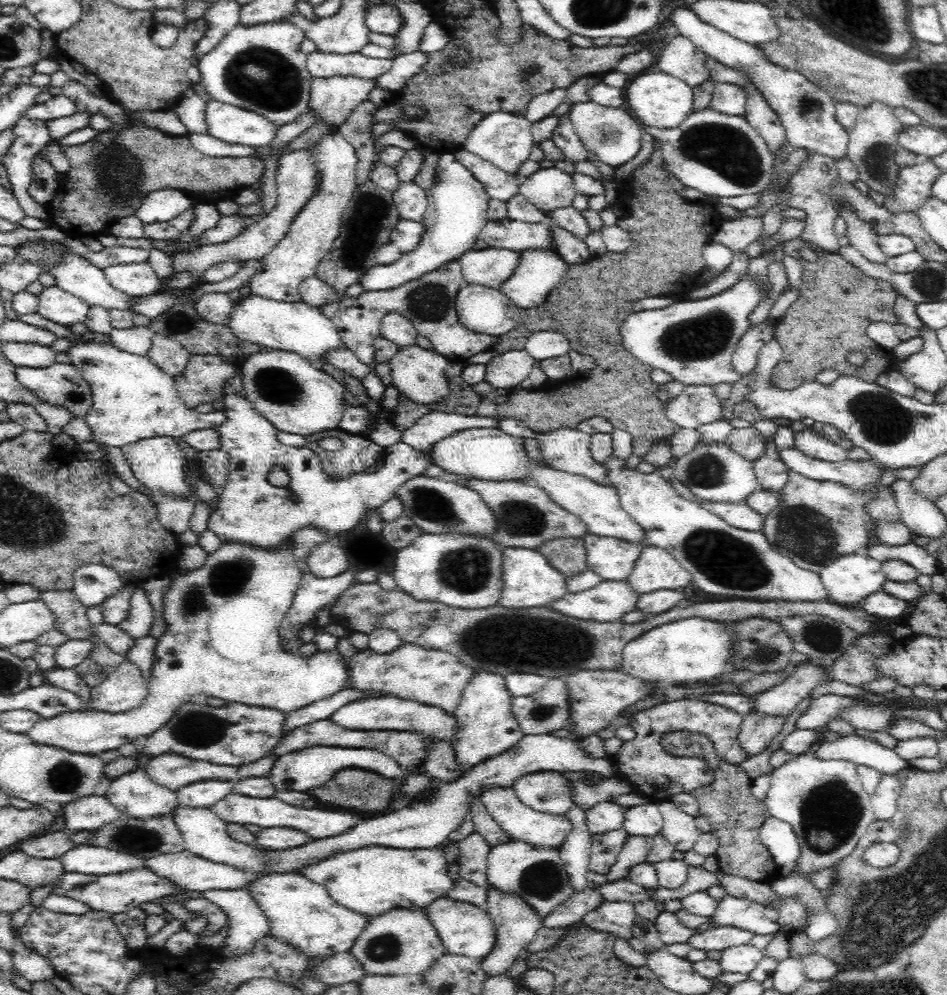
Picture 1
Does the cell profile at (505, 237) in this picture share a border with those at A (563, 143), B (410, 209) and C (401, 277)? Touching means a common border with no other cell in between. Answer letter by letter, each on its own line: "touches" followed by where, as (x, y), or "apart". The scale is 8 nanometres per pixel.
A: apart
B: apart
C: touches (482, 228)

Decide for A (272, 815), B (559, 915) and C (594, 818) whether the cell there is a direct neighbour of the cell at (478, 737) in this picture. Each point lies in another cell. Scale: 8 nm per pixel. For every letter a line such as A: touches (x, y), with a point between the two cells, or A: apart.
A: apart
B: apart
C: apart

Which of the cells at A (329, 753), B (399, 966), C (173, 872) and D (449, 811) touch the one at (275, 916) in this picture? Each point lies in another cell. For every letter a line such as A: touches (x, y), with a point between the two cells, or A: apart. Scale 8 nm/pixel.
A: apart
B: touches (358, 934)
C: touches (249, 882)
D: touches (284, 872)

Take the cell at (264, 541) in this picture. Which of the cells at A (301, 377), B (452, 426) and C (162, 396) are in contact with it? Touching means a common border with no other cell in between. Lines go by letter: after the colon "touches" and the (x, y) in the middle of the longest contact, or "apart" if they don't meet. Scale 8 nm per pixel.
A: touches (252, 403)
B: touches (413, 447)
C: touches (225, 415)

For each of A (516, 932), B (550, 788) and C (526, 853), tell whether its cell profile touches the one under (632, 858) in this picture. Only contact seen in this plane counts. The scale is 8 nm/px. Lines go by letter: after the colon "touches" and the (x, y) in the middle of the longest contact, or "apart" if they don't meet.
A: apart
B: apart
C: apart

